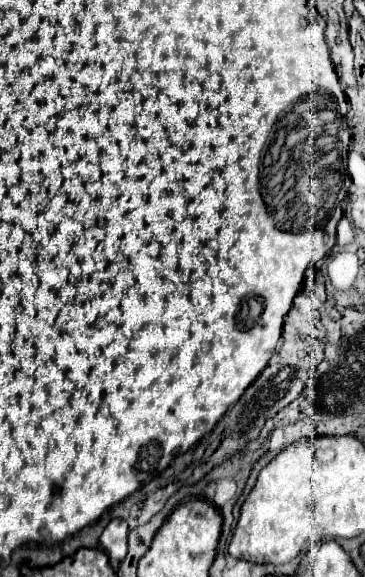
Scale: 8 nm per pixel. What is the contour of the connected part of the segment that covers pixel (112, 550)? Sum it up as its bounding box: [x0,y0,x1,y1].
[100,519,128,561]

